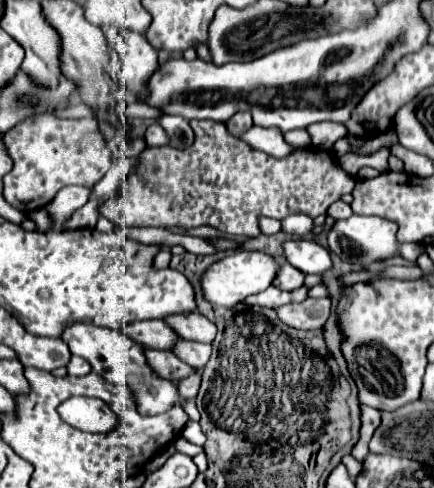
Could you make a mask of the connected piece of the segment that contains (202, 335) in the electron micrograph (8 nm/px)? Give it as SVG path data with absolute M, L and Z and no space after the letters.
M190 312L190 314L174 314L164 318L176 334L180 334L184 340L196 340L196 342L212 342L216 338L216 324L212 324L206 316L200 312Z

